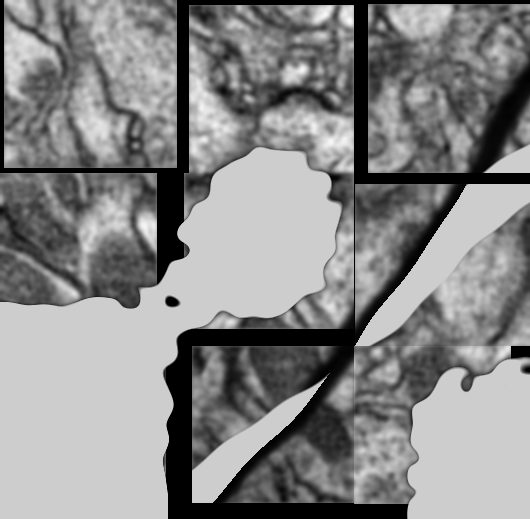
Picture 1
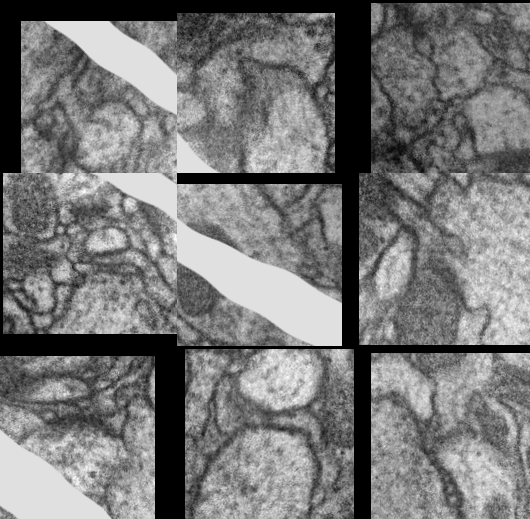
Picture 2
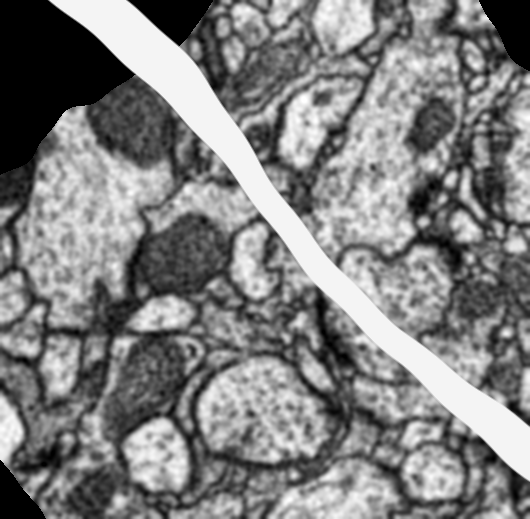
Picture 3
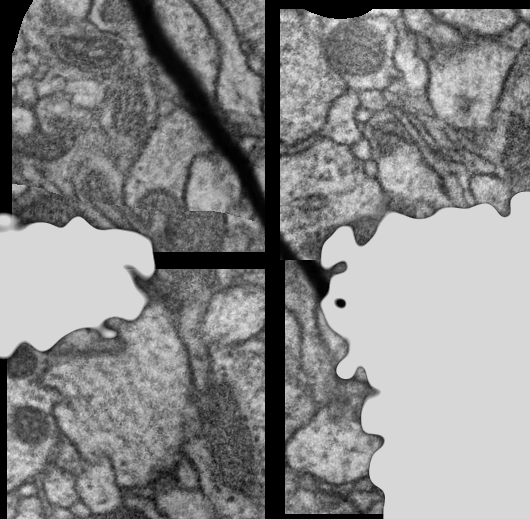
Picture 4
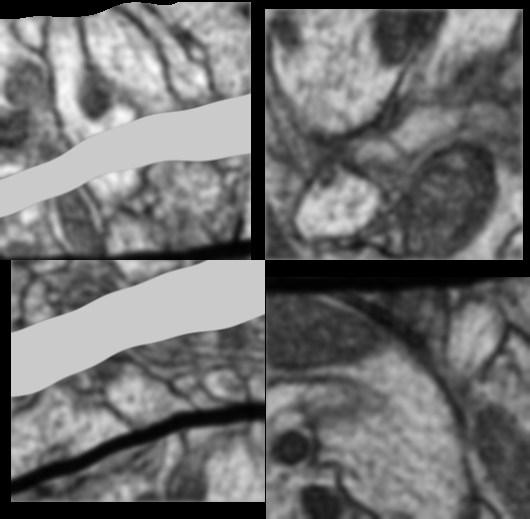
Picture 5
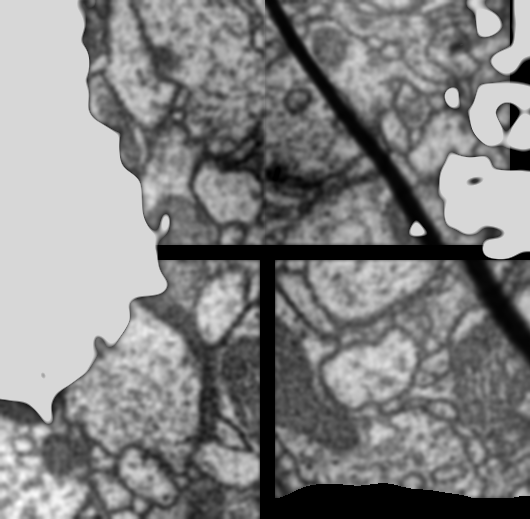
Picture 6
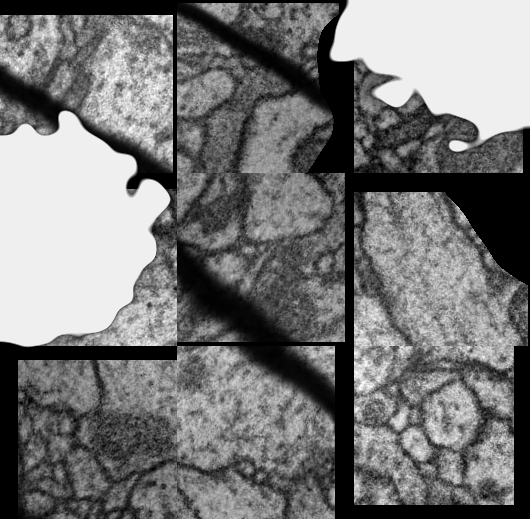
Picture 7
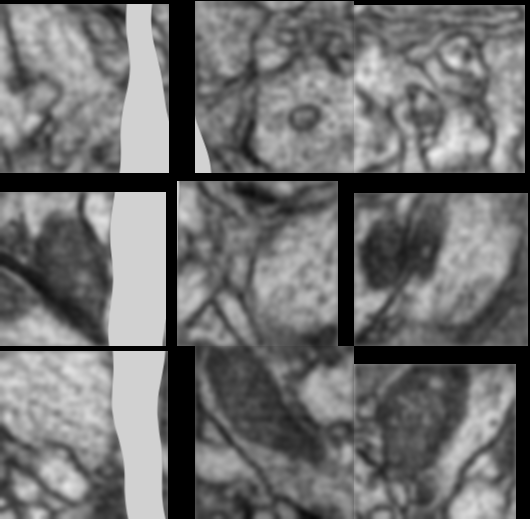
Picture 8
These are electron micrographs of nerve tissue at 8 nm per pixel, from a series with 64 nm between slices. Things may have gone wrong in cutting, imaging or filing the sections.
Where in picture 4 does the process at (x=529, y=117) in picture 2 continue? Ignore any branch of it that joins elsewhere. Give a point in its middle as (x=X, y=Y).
(x=466, y=79)

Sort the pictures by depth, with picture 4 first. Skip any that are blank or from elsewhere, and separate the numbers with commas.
4, 5, 8, 6, 1, 7, 3, 2

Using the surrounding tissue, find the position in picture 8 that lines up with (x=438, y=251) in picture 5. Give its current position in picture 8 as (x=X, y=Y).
(x=413, y=466)

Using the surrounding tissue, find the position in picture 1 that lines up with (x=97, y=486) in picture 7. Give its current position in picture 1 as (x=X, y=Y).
(x=383, y=386)

